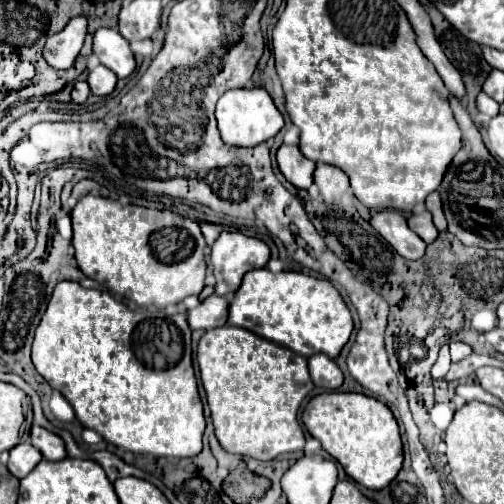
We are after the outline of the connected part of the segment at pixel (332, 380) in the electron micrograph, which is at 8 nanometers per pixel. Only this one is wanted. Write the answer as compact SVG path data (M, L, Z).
M315 354L315 356L307 358L307 364L309 364L309 374L311 374L311 380L315 386L335 390L343 384L343 372L335 364L335 360L331 360L323 354Z

